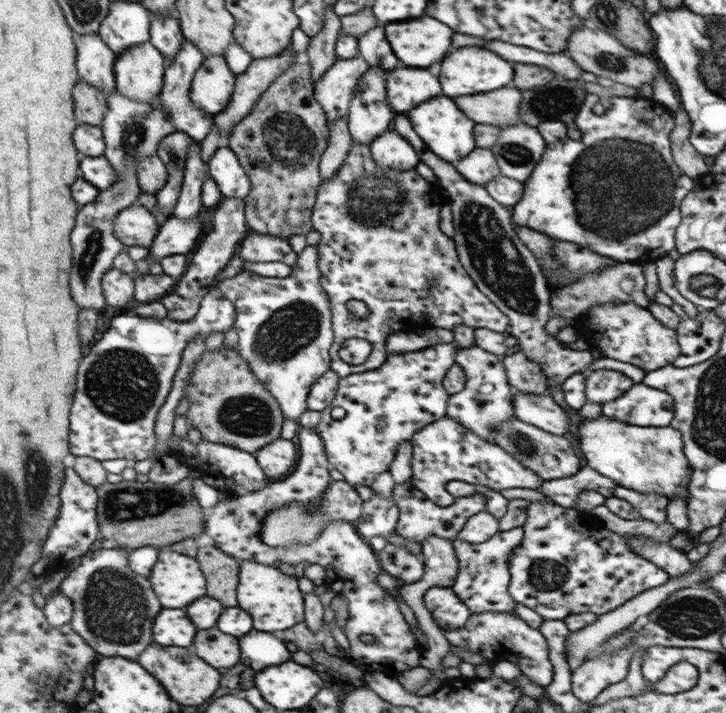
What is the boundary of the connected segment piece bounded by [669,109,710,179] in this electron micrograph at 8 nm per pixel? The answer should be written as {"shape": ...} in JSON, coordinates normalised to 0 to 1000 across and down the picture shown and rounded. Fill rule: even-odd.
{"shape":[[[934,153],[928,160],[928,178],[923,187],[924,215],[928,227],[942,244],[959,251],[978,241],[968,229],[968,216],[963,215],[949,198],[952,168],[942,153]]]}

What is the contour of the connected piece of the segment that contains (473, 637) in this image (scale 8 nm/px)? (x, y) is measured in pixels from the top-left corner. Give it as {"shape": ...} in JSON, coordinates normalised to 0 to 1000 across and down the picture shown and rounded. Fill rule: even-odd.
{"shape":[[[663,858],[652,861],[639,878],[631,881],[609,879],[614,898],[625,906],[639,906],[653,917],[669,923],[678,934],[694,926],[716,935],[733,957],[752,962],[762,952],[762,931],[756,924],[756,912],[749,891],[742,882],[733,881],[725,871],[705,860]]]}

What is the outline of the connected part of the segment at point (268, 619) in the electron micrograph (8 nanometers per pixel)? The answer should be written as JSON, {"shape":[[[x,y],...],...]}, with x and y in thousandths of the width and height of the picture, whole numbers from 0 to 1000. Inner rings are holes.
{"shape":[[[329,787],[328,844],[331,853],[347,864],[353,884],[388,886],[406,875],[420,872],[420,847],[410,815],[405,811],[408,809],[399,809],[383,802],[380,797],[364,794],[353,787]]]}

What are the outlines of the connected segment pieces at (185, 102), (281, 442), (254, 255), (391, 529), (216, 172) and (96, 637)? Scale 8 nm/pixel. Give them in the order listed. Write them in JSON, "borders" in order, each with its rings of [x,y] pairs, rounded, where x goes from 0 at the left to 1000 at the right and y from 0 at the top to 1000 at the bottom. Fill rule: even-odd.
{"borders":[[[[252,55],[247,76],[227,94],[225,125],[222,126],[222,147],[233,160],[233,171],[245,185],[262,189],[270,198],[280,198],[296,173],[292,161],[277,156],[260,136],[264,111],[273,94],[281,87],[282,79],[277,76],[266,59]]],[[[383,614],[362,626],[351,634],[358,656],[366,663],[369,672],[376,673],[383,668],[395,668],[408,645],[408,626],[405,620]]],[[[342,324],[328,344],[331,363],[339,367],[388,367],[402,376],[410,366],[410,356],[399,348],[397,335],[364,331]]],[[[514,691],[511,700],[500,705],[499,721],[485,736],[506,759],[517,752],[526,752],[540,763],[555,763],[566,777],[580,778],[577,760],[559,757],[544,745],[548,729],[545,705],[540,700],[529,700]]],[[[317,206],[299,208],[285,227],[285,233],[288,247],[298,254],[309,276],[333,279],[343,273],[347,261],[346,252],[332,227],[326,223],[325,215]]],[[[145,766],[112,781],[112,788],[85,815],[81,827],[102,844],[98,879],[138,920],[190,923],[209,900],[209,875],[223,856],[205,809],[189,806],[178,795],[178,776],[165,767]]]]}

